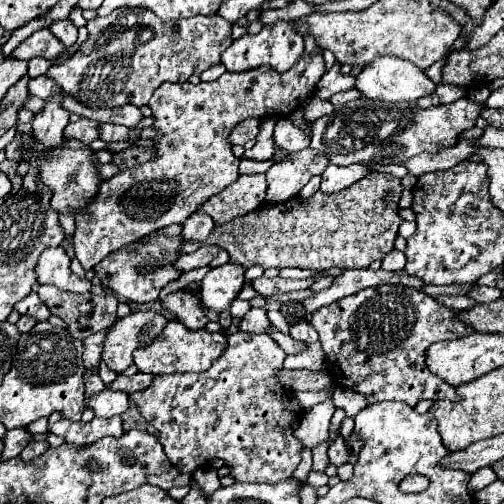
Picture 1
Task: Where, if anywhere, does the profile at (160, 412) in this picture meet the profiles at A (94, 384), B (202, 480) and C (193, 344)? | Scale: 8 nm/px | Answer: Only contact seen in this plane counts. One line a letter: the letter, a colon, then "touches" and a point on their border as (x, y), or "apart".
A: apart
B: touches (200, 467)
C: touches (196, 372)

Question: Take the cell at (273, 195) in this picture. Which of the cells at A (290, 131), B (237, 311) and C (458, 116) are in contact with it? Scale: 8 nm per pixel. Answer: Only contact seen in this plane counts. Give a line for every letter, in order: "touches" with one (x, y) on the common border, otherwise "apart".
A: touches (299, 149)
B: apart
C: touches (321, 152)

